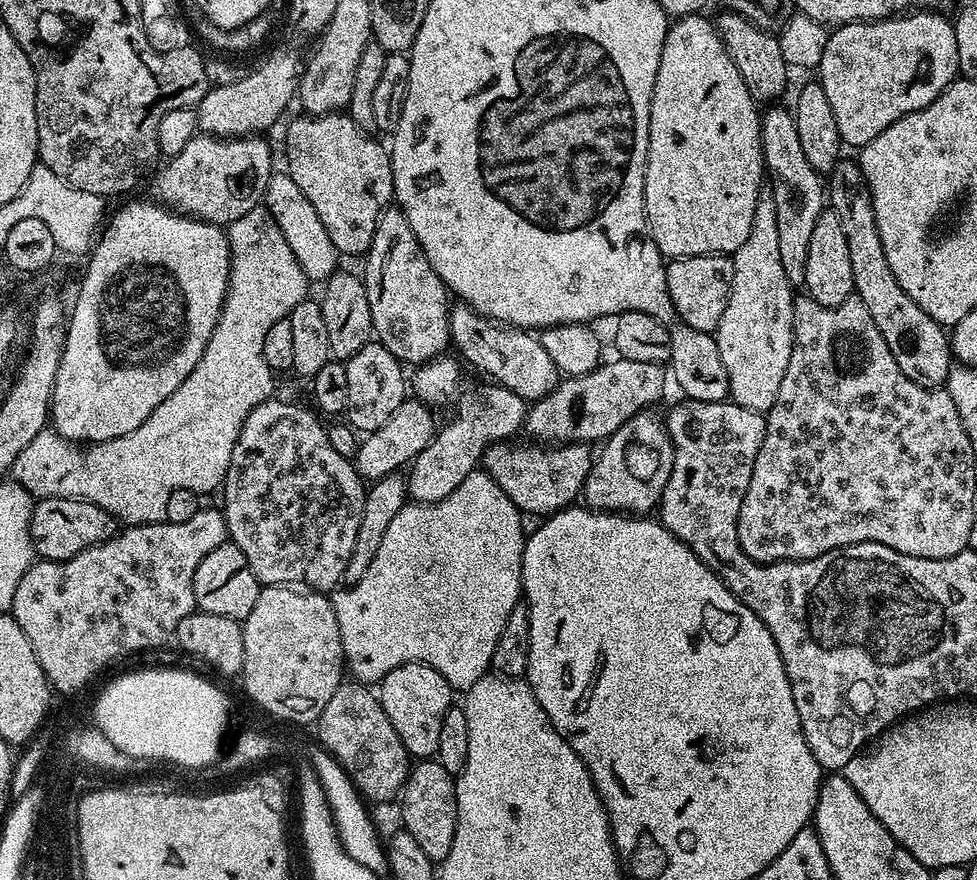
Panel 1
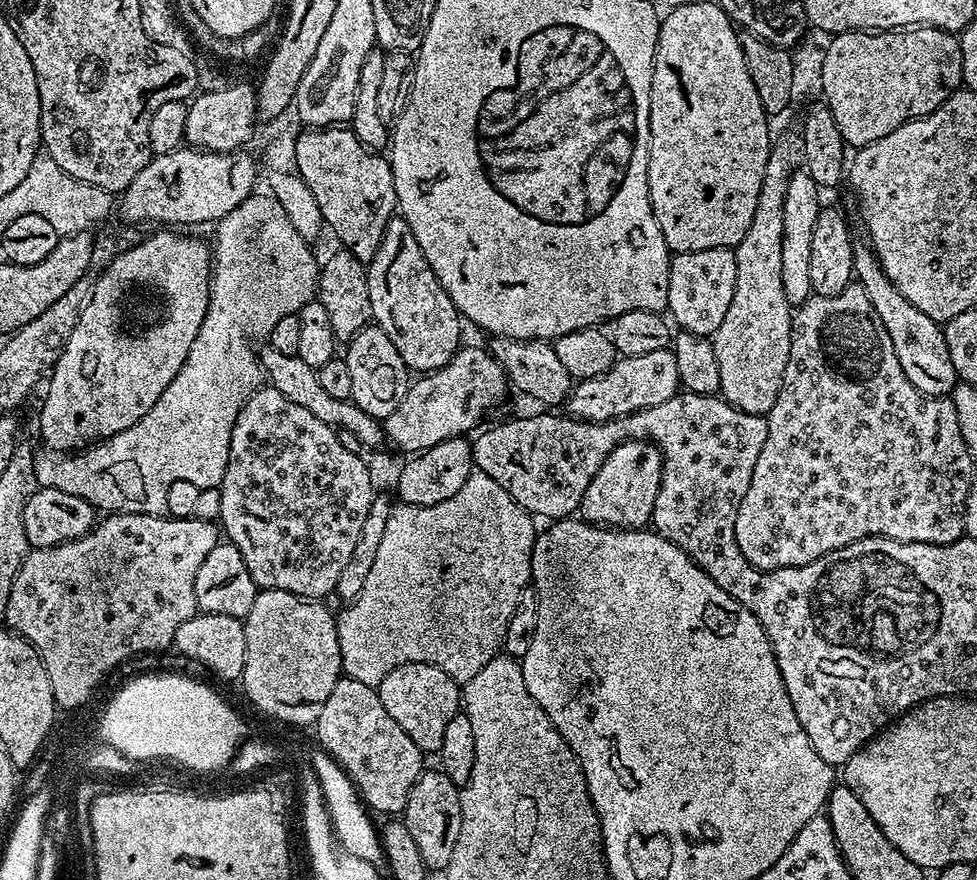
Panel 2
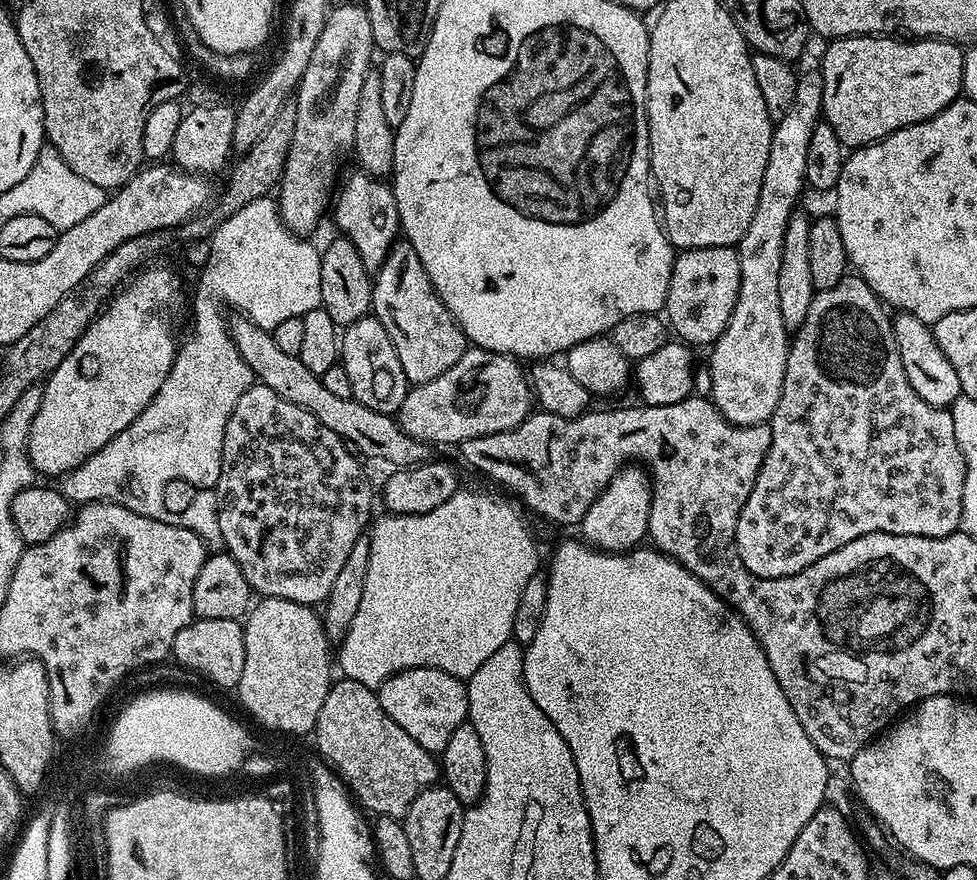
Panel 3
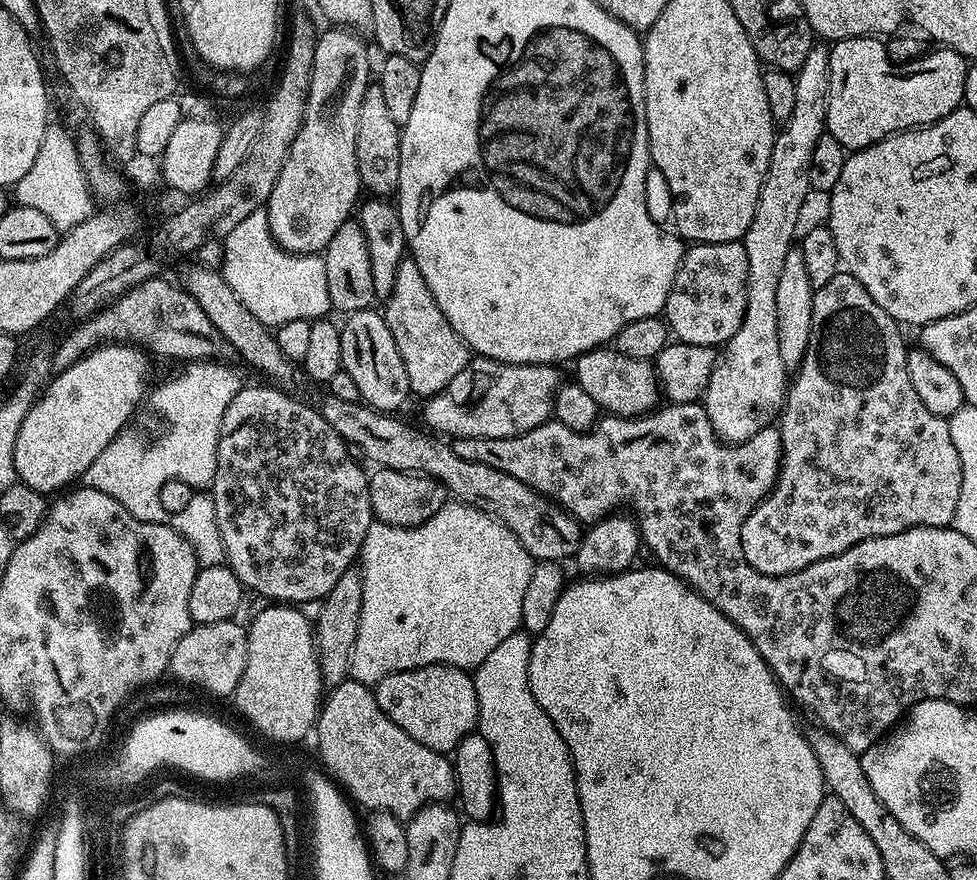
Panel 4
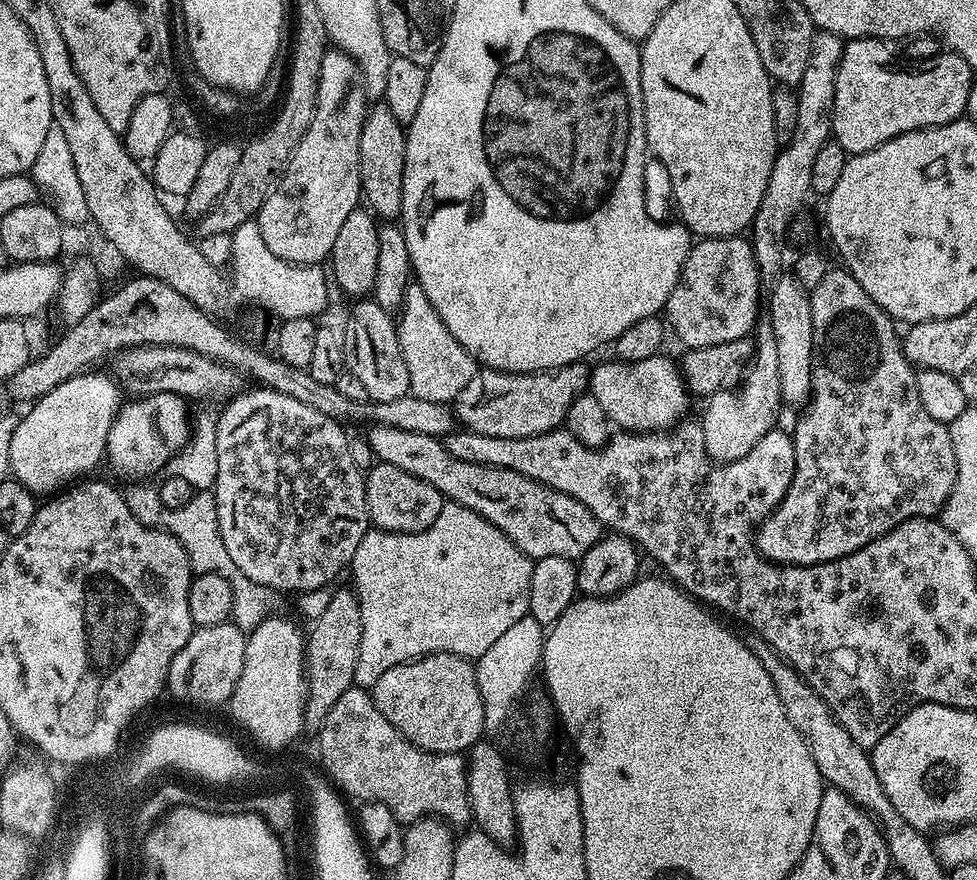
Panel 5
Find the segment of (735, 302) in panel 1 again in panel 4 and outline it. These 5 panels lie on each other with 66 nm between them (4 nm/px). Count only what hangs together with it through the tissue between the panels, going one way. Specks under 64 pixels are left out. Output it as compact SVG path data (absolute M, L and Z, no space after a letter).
M813 46L810 54L806 54L806 62L802 62L794 74L794 114L790 114L788 121L776 133L770 166L754 210L754 222L750 222L750 230L746 230L742 241L748 267L746 310L734 338L723 345L702 397L716 435L727 445L746 442L754 438L758 430L769 427L779 417L786 399L786 369L778 354L778 318L774 311L774 297L778 290L778 274L782 274L786 254L797 239L800 211L810 197L810 154L814 154L814 145L826 131L830 58L829 49L820 47L824 46Z

